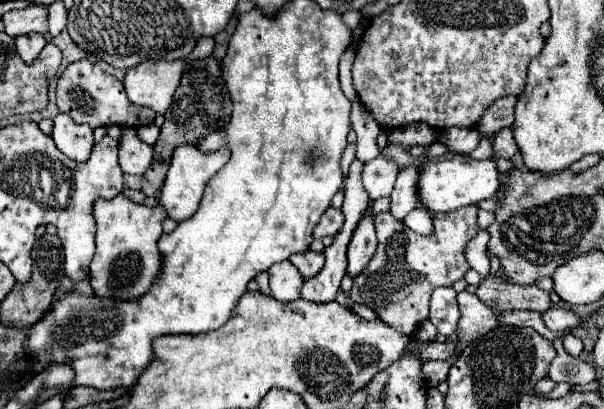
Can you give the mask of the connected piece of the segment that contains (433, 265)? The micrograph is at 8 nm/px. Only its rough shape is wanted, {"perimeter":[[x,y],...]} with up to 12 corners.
{"perimeter":[[474,205],[432,217],[434,235],[390,213],[344,307],[366,305],[412,335],[432,291],[470,269]]}

